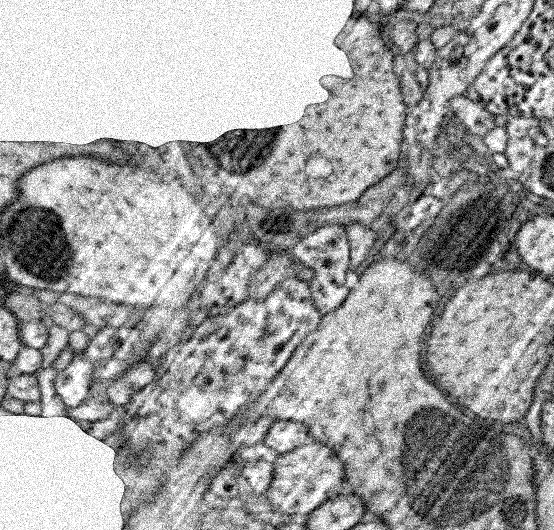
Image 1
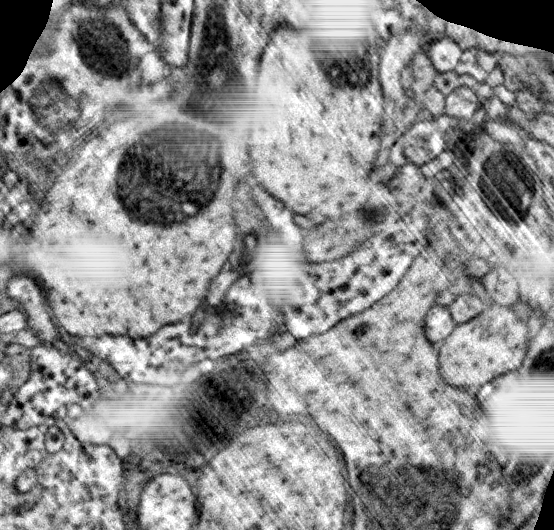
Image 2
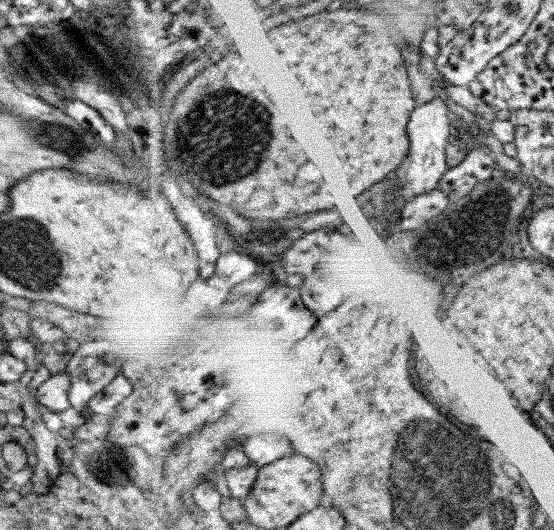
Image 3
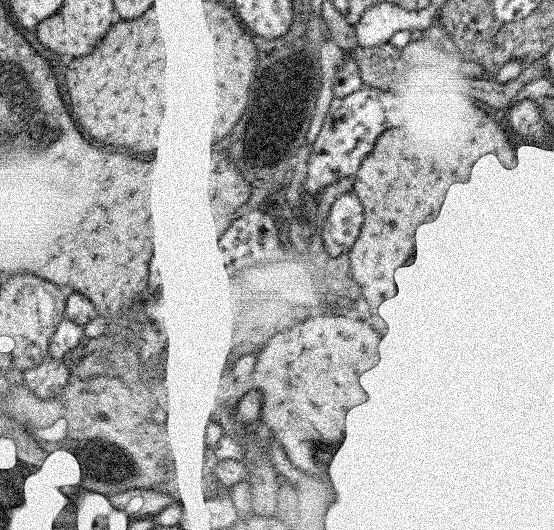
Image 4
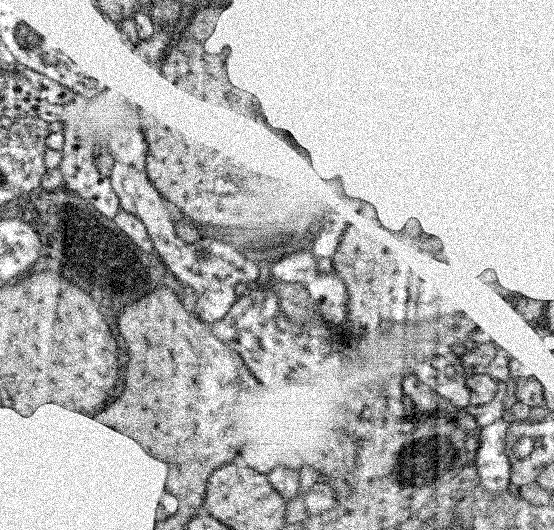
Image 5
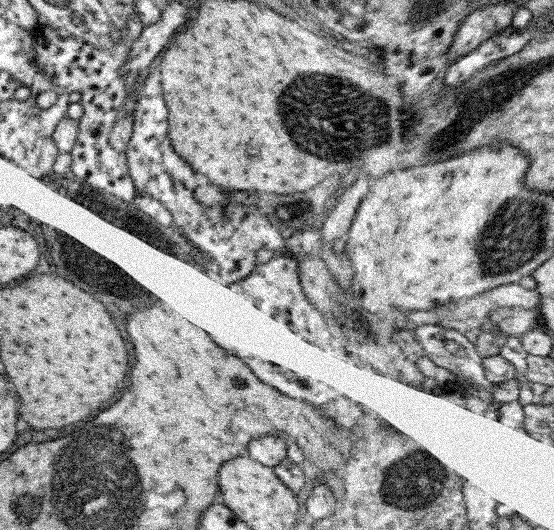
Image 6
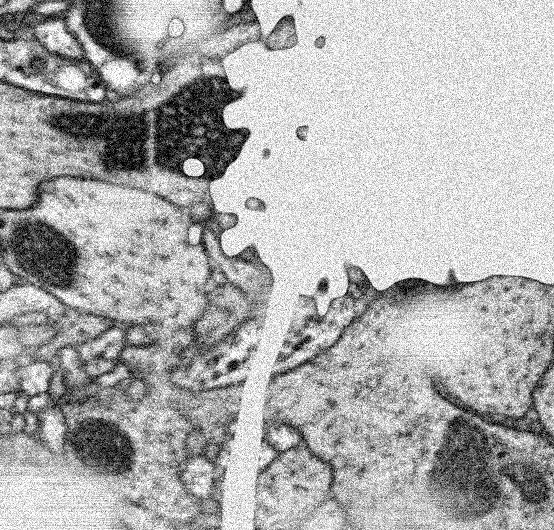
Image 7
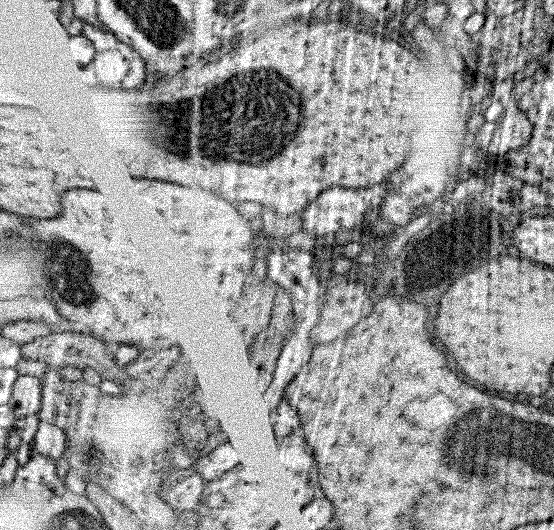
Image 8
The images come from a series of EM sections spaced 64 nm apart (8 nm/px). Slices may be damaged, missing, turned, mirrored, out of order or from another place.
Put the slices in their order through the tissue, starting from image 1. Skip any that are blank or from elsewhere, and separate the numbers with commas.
1, 3, 5, 6, 2, 7, 4, 8

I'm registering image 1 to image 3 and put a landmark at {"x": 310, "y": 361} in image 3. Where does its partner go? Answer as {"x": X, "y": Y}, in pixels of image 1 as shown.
{"x": 320, "y": 354}

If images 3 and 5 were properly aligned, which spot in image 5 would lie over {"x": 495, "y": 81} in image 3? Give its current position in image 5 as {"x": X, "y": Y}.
{"x": 54, "y": 100}

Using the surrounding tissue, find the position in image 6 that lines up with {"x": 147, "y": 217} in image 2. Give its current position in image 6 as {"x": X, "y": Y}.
{"x": 286, "y": 110}

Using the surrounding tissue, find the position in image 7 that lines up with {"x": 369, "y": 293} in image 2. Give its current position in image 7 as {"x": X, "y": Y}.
{"x": 281, "y": 363}

